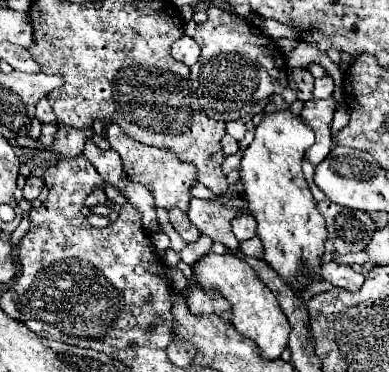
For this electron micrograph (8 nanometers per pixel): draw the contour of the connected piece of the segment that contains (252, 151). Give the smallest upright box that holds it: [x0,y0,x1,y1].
[240,108,328,288]

